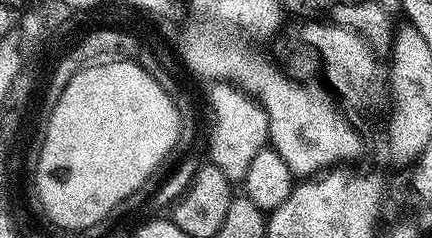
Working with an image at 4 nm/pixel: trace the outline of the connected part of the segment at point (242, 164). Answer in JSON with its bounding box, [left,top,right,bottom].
[209,82,269,184]

